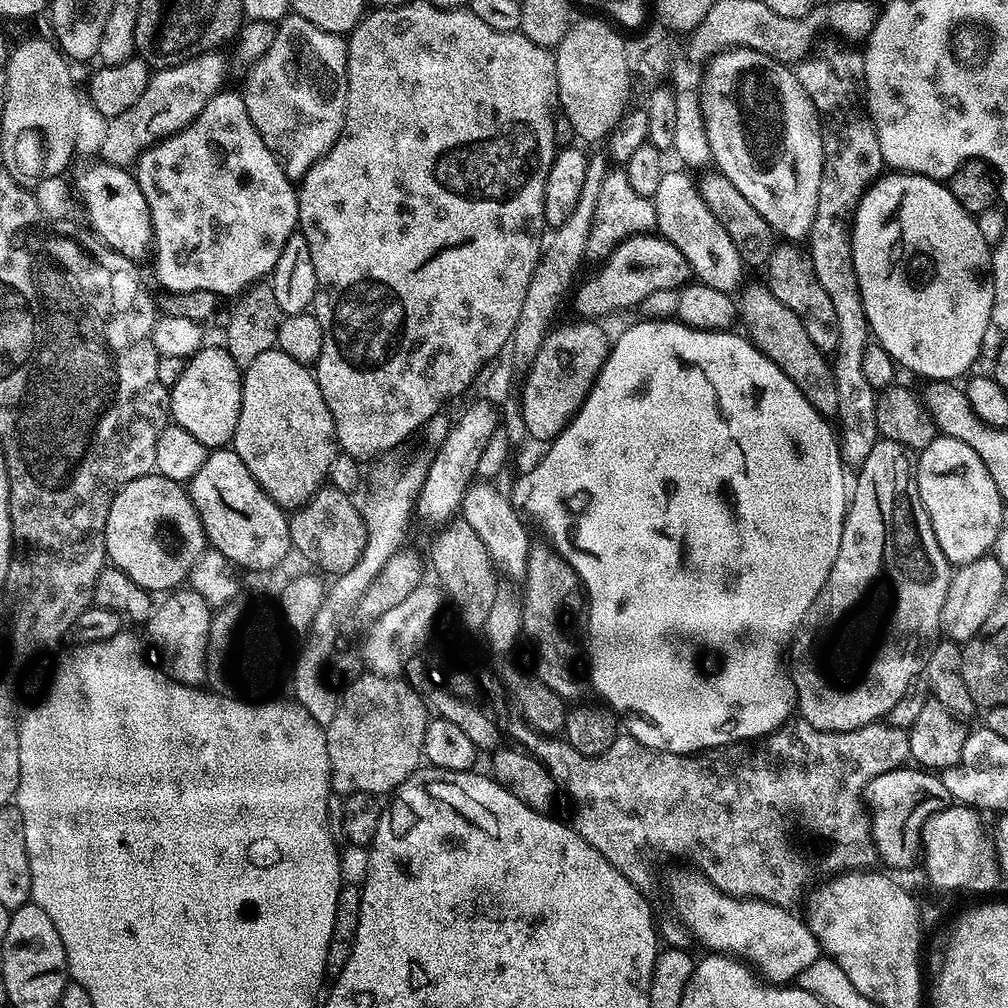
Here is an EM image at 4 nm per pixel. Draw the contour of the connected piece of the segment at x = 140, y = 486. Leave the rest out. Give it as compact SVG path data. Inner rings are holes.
M159 474L123 484L106 518L105 550L111 567L125 572L149 594L181 587L206 551L204 527L189 489L181 481Z

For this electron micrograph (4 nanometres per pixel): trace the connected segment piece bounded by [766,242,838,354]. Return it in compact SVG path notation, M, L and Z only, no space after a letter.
M788 242L777 243L766 265L766 287L778 302L782 302L787 310L792 310L801 319L810 341L820 353L835 353L838 346L838 314L834 314L834 302L812 273L812 261L801 249L799 252L796 248L799 247Z

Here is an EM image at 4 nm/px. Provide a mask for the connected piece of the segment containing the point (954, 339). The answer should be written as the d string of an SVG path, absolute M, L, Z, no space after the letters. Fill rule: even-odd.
M889 171L872 181L864 191L856 207L856 215L852 217L852 265L854 274L858 280L858 290L862 306L868 319L868 330L871 339L890 354L890 358L901 369L913 372L916 376L925 376L925 381L951 380L959 381L959 376L963 372L973 371L972 363L980 356L980 351L984 348L984 339L990 333L990 306L994 306L994 282L992 281L992 248L990 240L984 237L984 232L980 229L980 224L975 215L965 210L962 202L954 198L954 194L949 190L947 183L931 180L925 176L919 176L913 172Z

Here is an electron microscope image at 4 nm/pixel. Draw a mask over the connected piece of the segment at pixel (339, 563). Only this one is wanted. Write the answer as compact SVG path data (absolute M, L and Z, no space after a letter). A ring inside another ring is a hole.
M321 486L311 498L300 508L295 509L288 516L288 533L292 539L292 547L301 552L312 564L321 568L319 571L332 572L331 574L344 573L358 562L362 556L363 546L366 545L366 526L357 508L357 501L349 493L331 486Z

